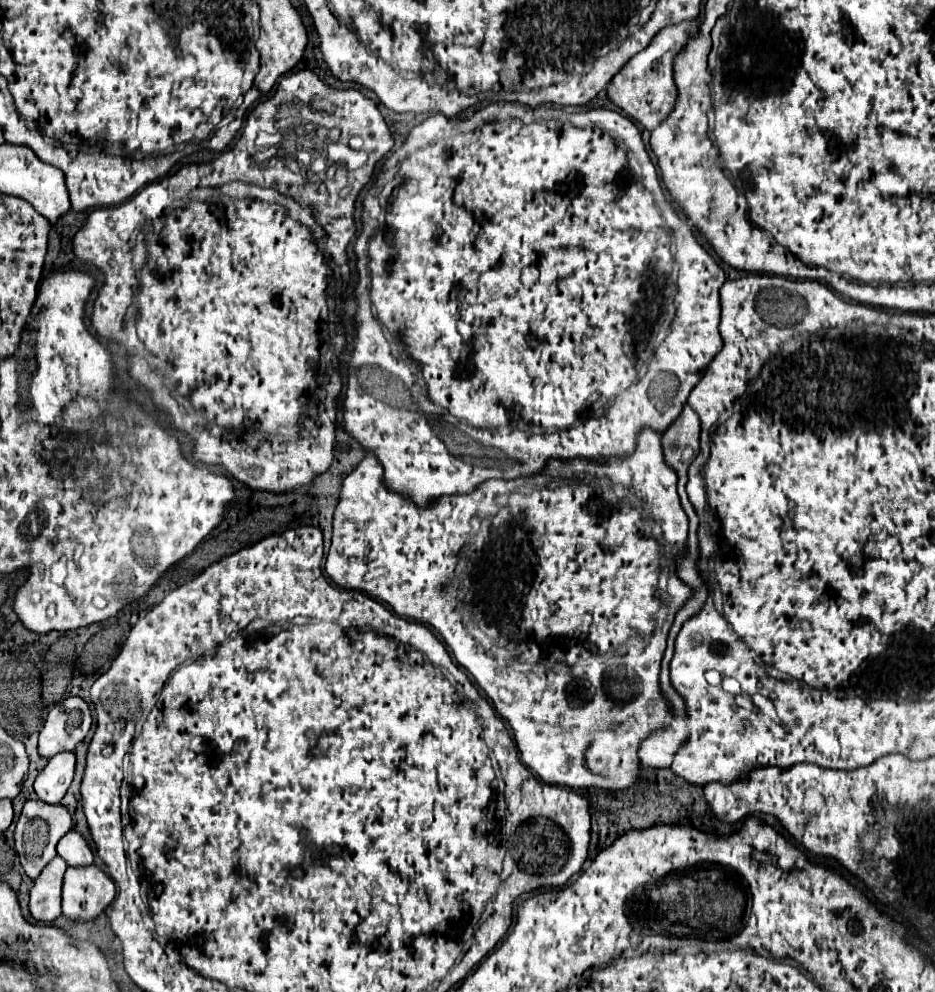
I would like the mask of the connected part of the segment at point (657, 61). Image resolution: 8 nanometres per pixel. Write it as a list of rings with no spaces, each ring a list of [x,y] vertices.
[[[682,22],[674,26],[666,26],[660,34],[650,42],[646,50],[630,58],[630,62],[616,74],[616,78],[608,84],[608,98],[630,118],[640,122],[646,130],[654,130],[674,108],[676,102],[676,84],[674,84],[674,58],[682,44],[694,34],[698,22]]]

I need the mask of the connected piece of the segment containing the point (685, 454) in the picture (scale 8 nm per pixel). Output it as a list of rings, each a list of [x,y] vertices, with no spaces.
[[[684,406],[682,414],[676,422],[666,430],[662,436],[662,450],[666,462],[674,466],[678,474],[678,496],[686,494],[686,472],[694,456],[698,454],[698,436],[700,436],[700,422],[698,416],[690,406]]]

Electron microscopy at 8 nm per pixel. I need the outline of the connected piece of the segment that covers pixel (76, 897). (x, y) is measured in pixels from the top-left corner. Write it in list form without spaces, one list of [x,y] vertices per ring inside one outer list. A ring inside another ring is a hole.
[[[98,866],[68,868],[62,886],[62,914],[70,922],[94,922],[114,900],[116,886]]]

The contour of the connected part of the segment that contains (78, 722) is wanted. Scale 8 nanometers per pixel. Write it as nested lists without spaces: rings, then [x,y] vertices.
[[[72,696],[62,700],[50,710],[44,728],[40,730],[38,754],[42,758],[52,758],[60,752],[74,750],[88,734],[90,724],[90,708],[82,698]]]

